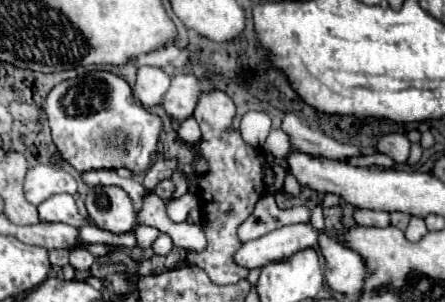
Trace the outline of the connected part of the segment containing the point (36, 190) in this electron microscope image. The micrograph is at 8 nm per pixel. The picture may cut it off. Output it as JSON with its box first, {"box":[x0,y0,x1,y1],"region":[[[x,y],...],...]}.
{"box":[23,165,77,205],"region":[[[35,165],[27,171],[23,181],[25,199],[33,205],[39,205],[43,199],[55,195],[55,193],[69,193],[71,183],[71,195],[77,191],[75,177],[59,167],[53,165]]]}

